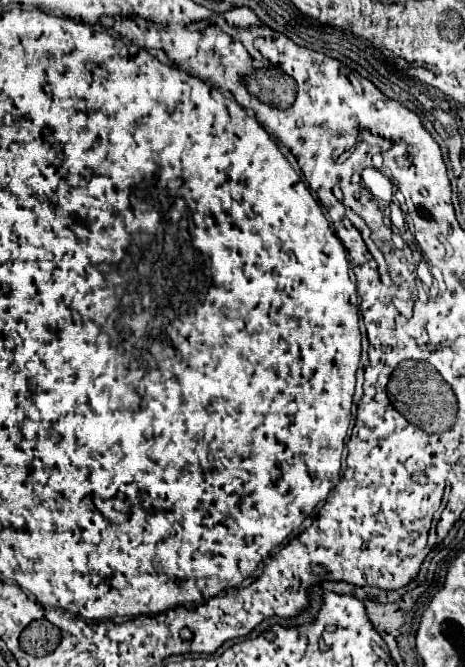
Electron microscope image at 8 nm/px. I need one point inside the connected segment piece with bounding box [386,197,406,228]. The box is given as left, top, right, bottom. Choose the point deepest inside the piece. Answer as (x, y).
(397, 219)

